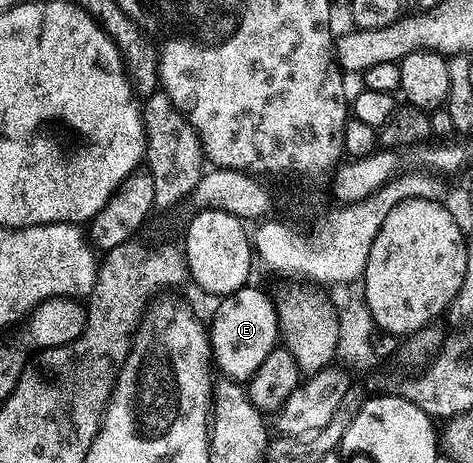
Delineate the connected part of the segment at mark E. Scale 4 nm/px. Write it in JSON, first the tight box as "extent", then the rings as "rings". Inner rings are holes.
{"extent":[207,285,279,385],"rings":[[[246,285],[238,289],[235,293],[224,296],[217,307],[217,312],[213,315],[213,324],[208,324],[207,334],[211,348],[211,359],[221,370],[220,374],[224,378],[233,380],[234,383],[242,385],[248,384],[249,378],[263,365],[267,353],[271,353],[279,343],[278,308],[273,308],[273,303],[254,285]]]}

